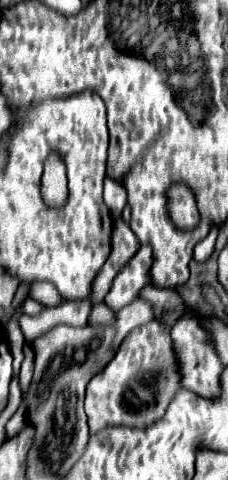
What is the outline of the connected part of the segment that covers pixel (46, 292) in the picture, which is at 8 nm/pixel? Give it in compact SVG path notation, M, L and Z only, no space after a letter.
M33 282L31 290L29 290L29 296L35 298L37 302L41 302L43 306L49 306L49 308L61 306L61 302L63 302L57 288L53 284L49 284L49 282Z

